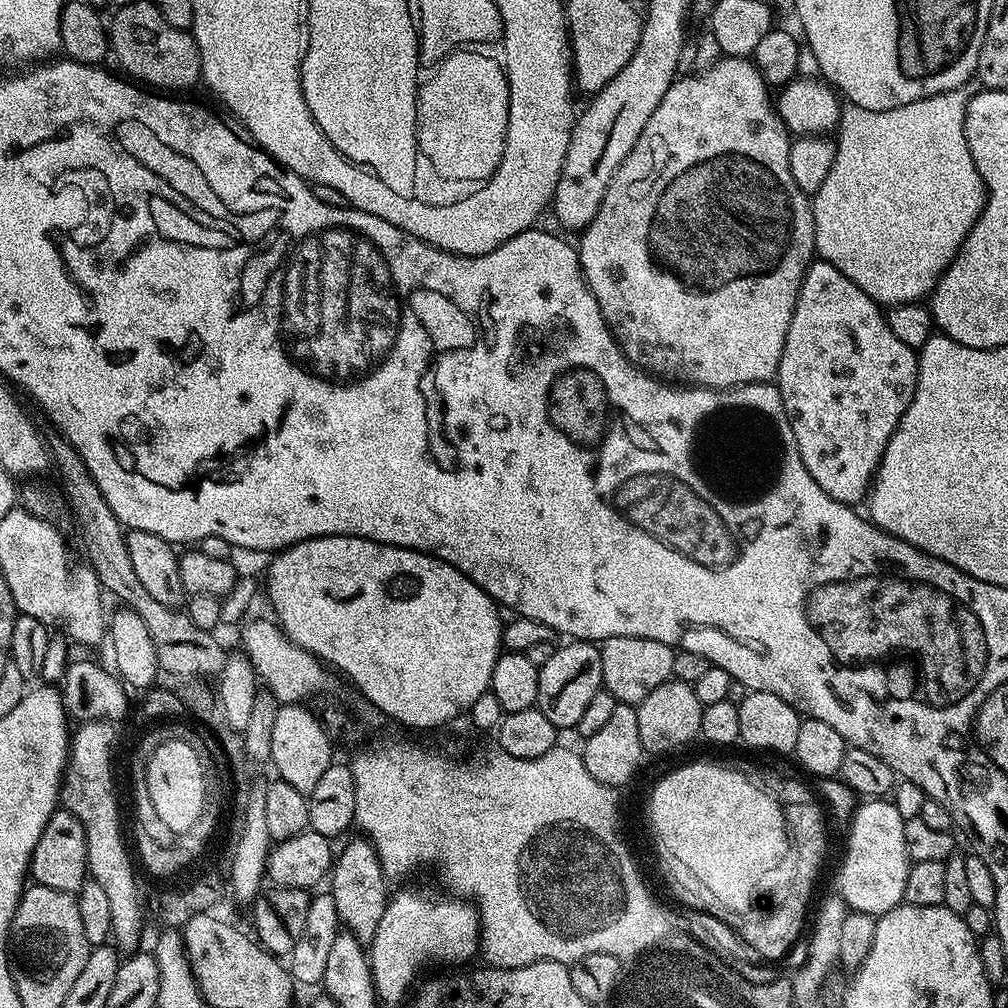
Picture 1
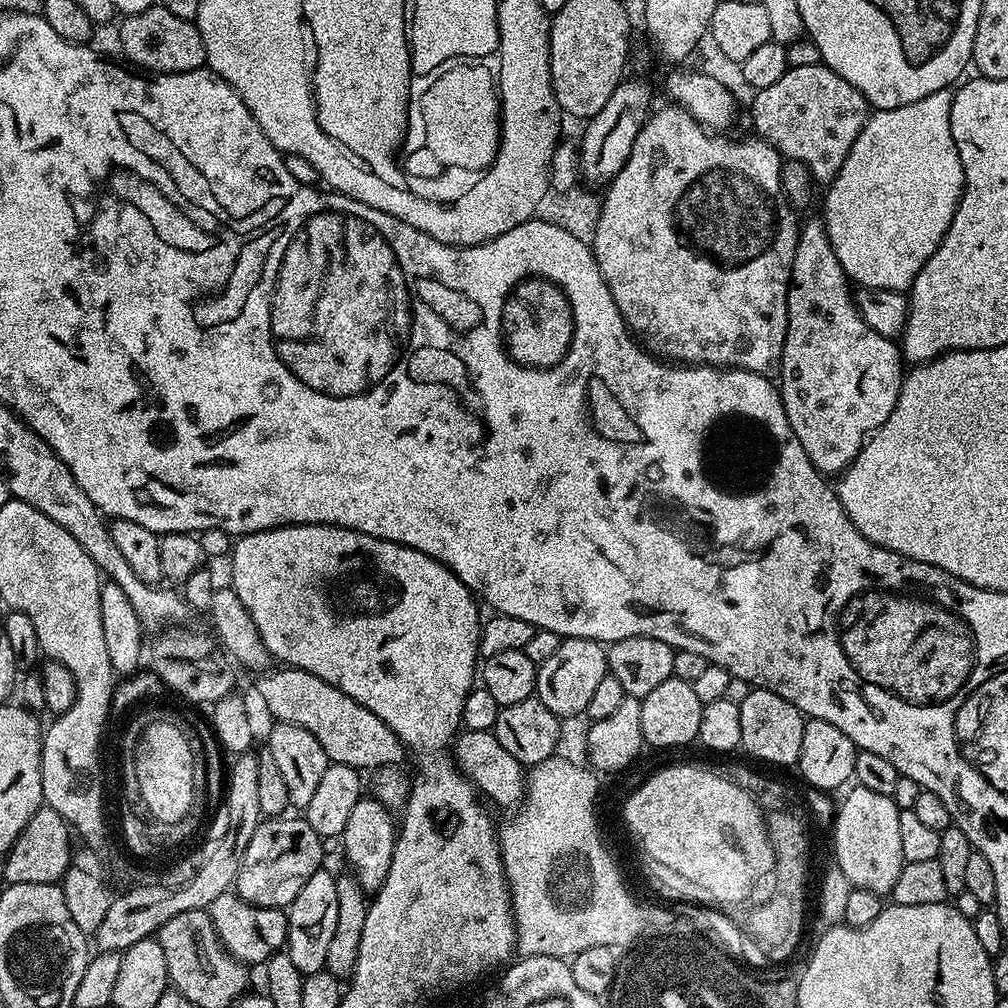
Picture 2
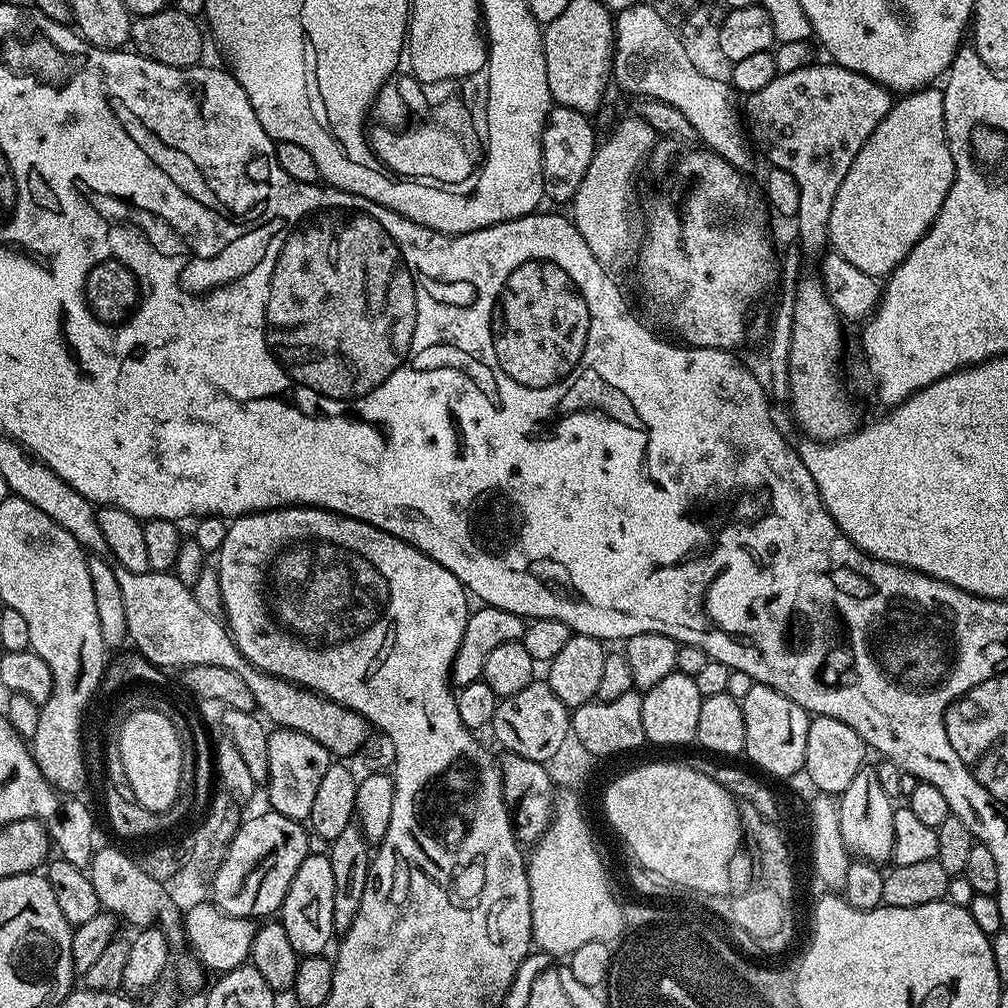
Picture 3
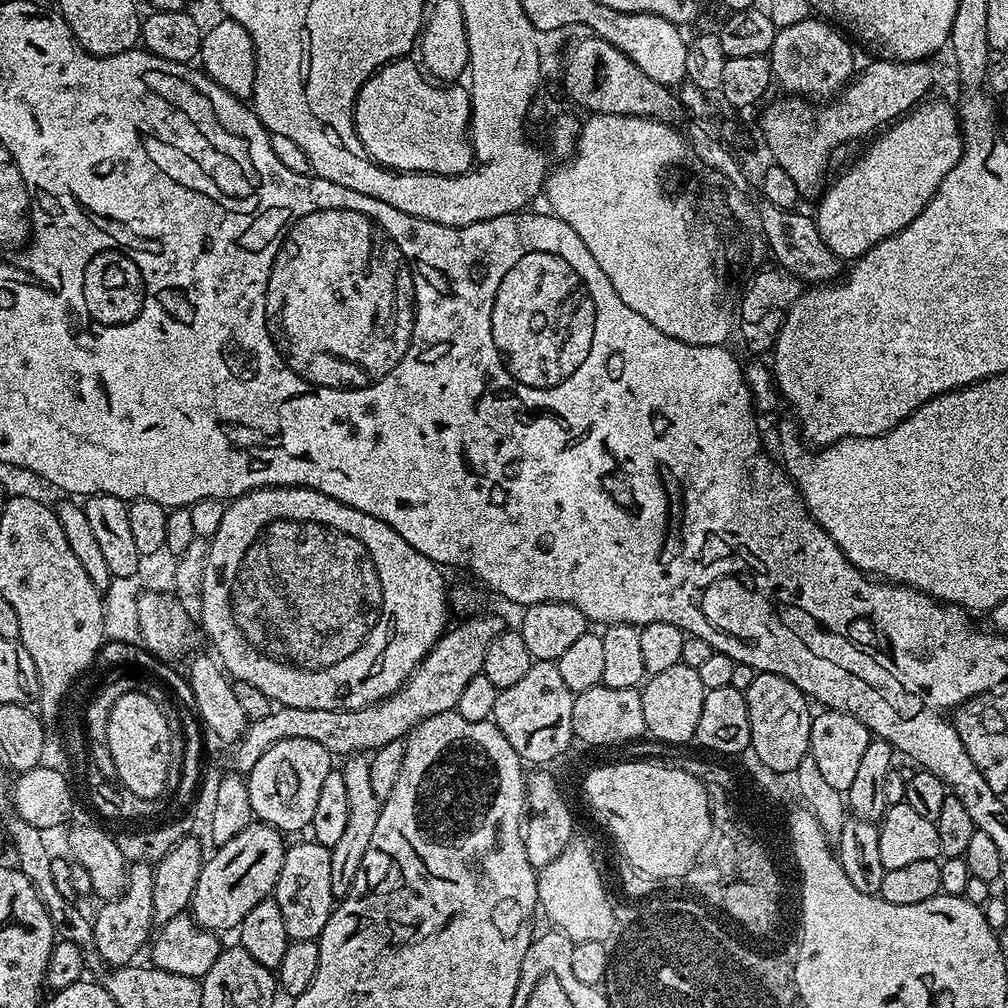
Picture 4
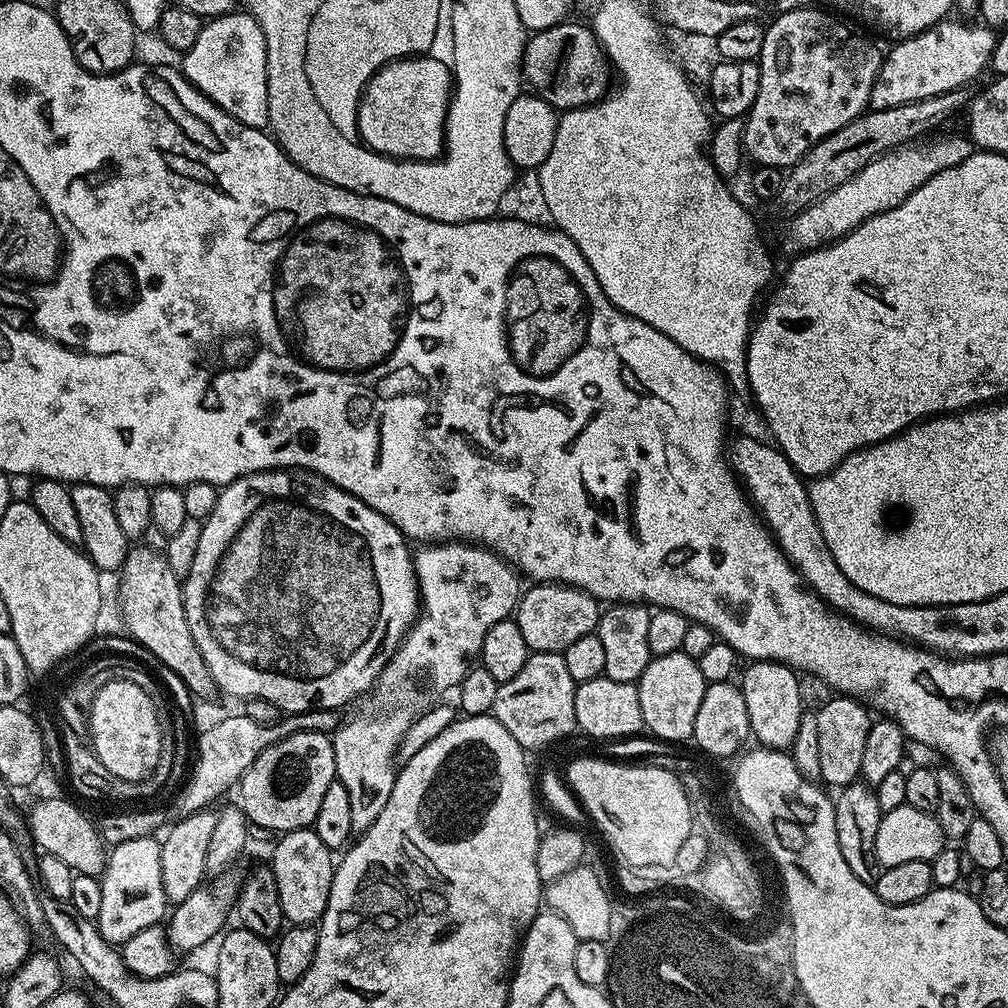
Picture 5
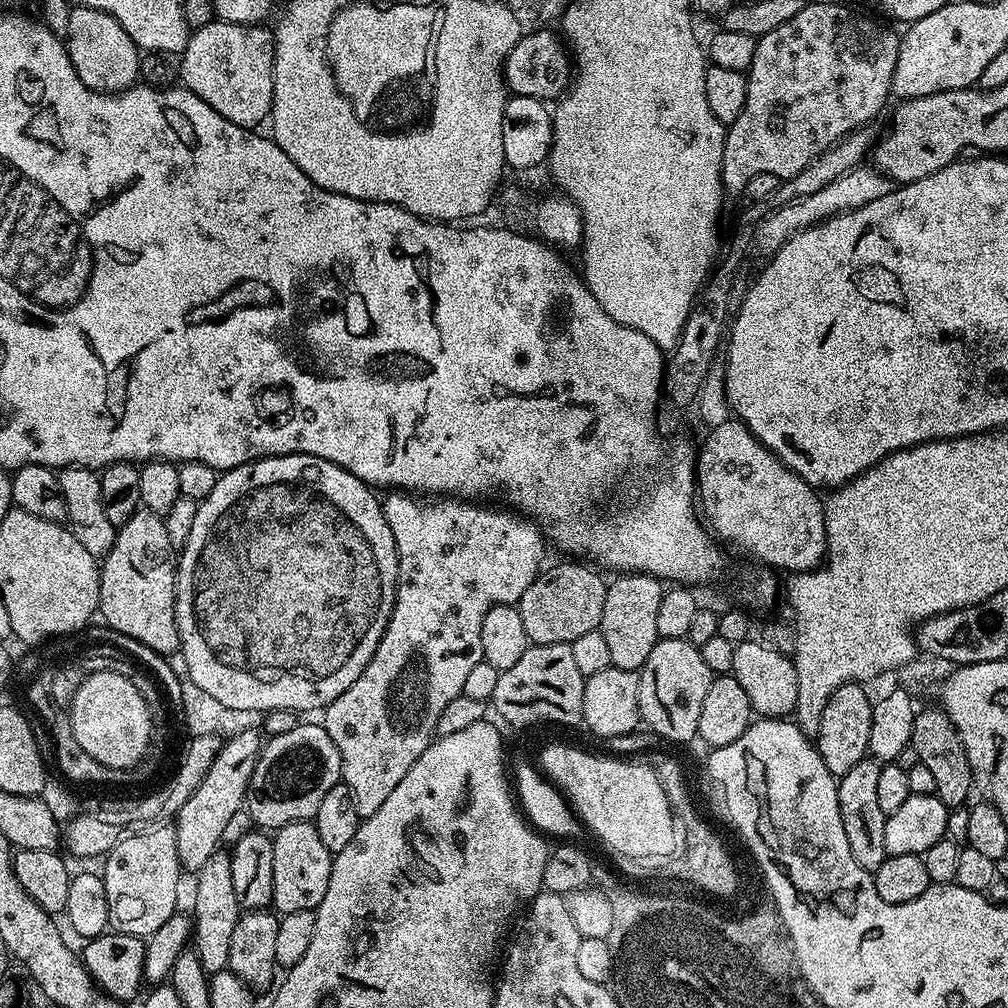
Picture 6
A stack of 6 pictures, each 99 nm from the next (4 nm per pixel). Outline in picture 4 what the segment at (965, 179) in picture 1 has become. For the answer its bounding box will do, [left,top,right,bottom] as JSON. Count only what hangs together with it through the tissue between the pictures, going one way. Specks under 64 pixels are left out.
[814,100,964,261]

